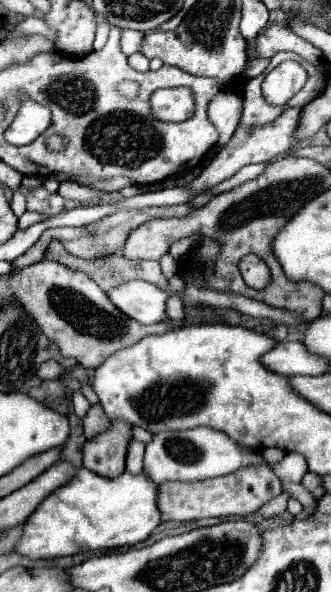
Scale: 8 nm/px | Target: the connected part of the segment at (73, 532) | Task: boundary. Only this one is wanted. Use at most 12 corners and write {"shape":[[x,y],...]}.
{"shape":[[80,468],[26,520],[48,560],[134,546],[160,524],[144,472]]}

